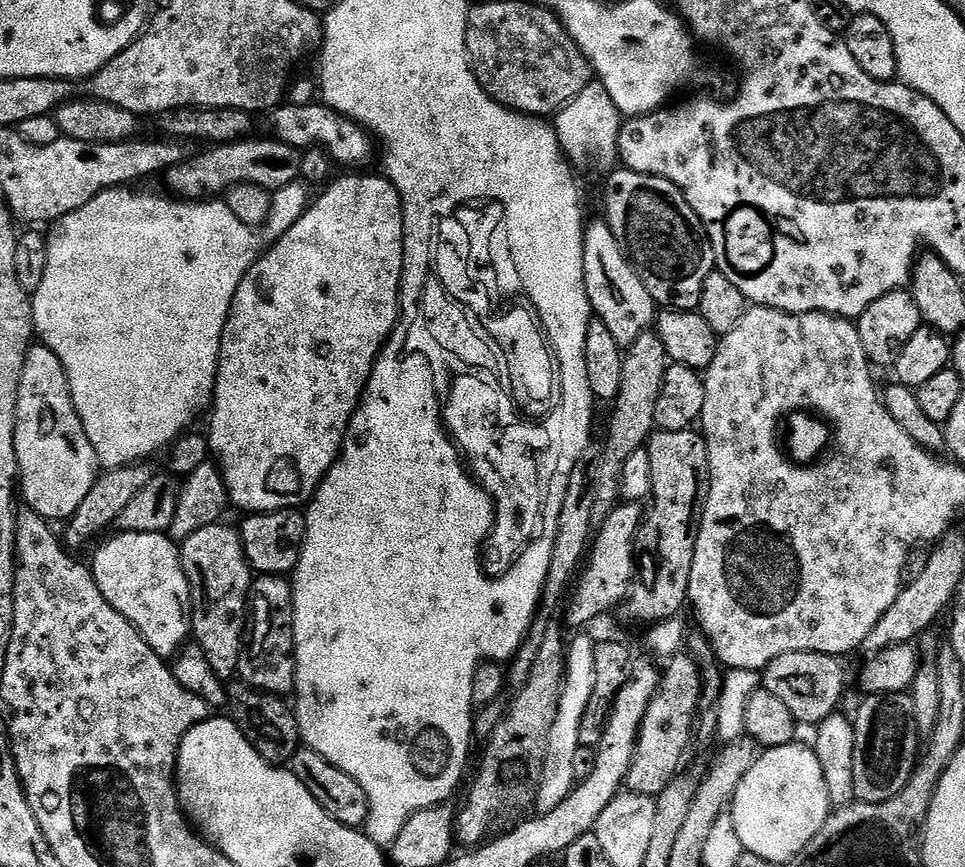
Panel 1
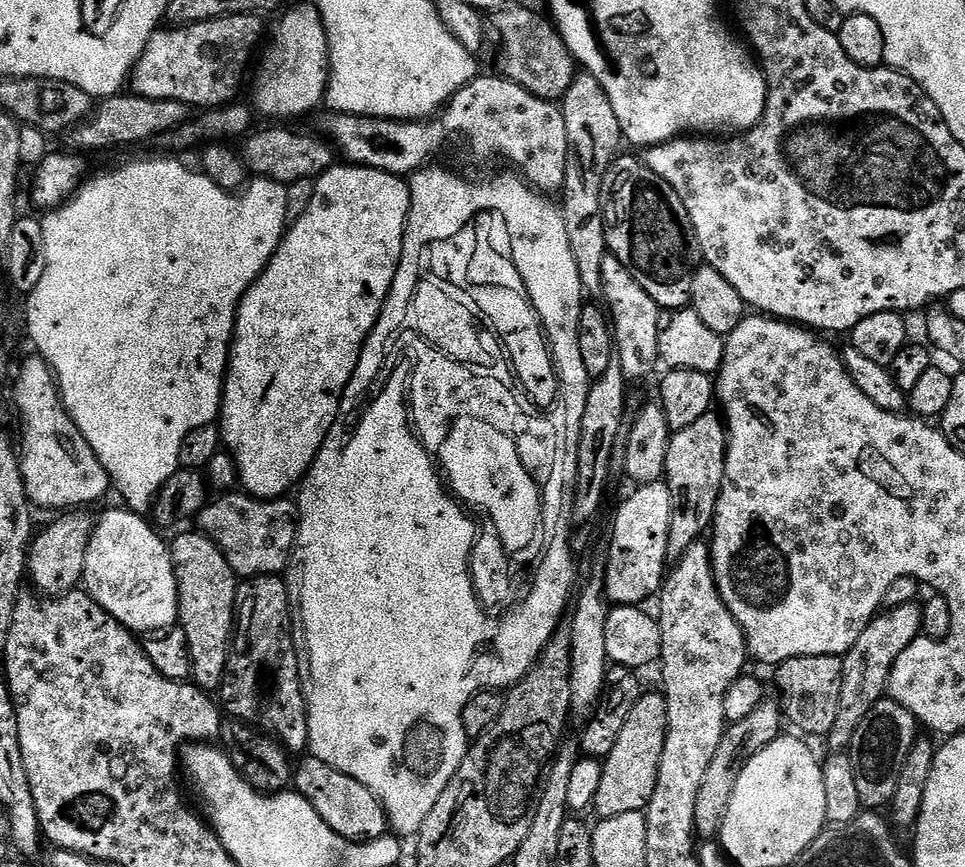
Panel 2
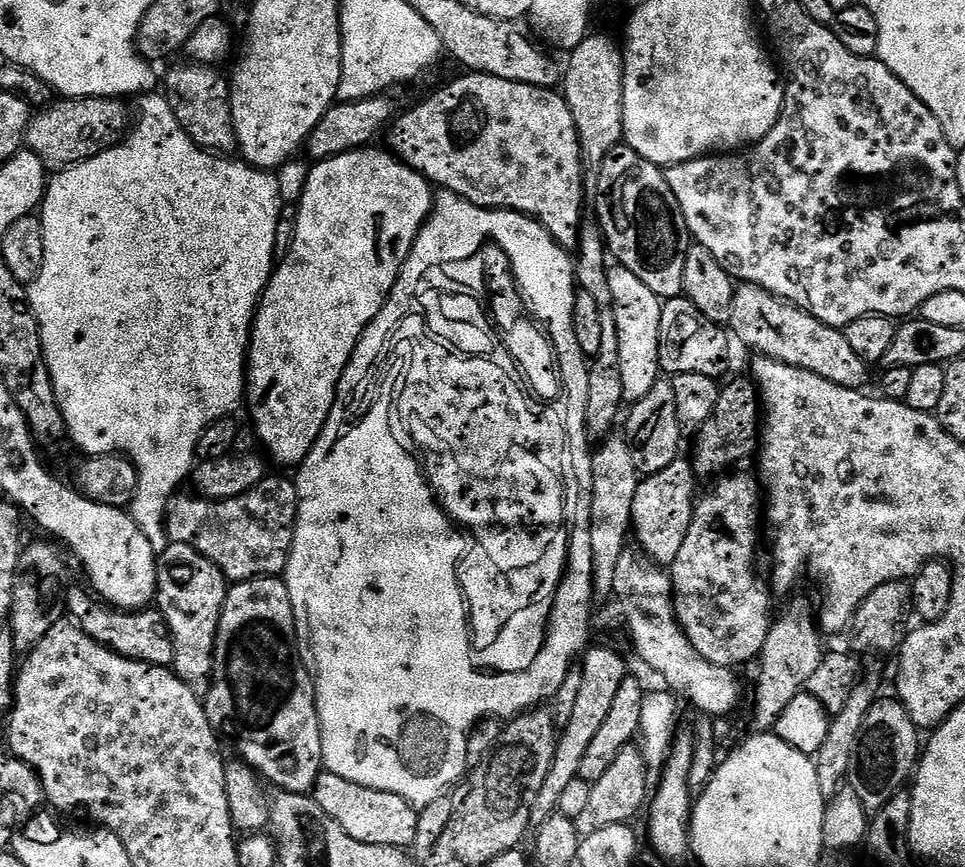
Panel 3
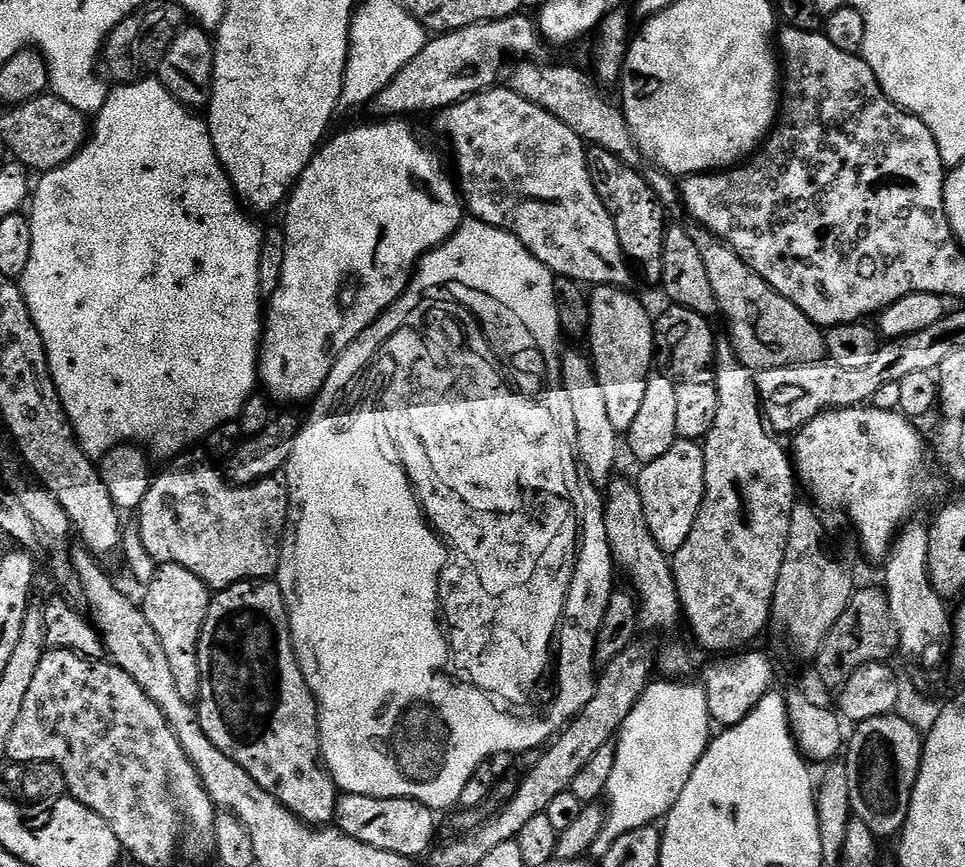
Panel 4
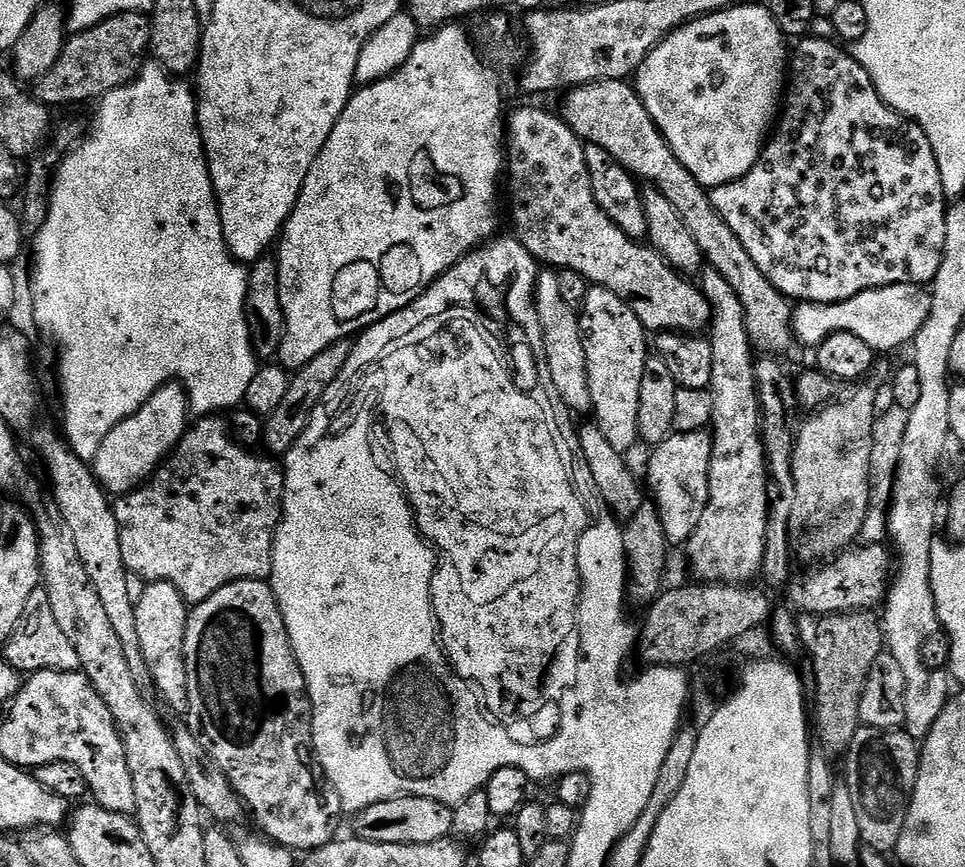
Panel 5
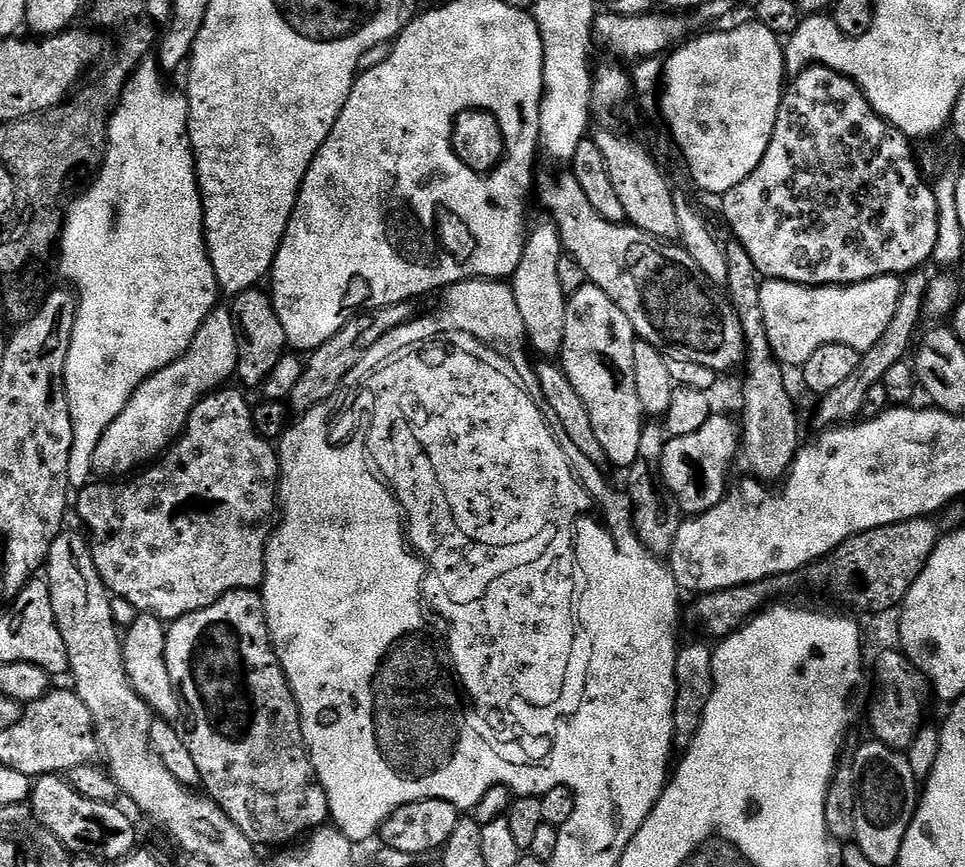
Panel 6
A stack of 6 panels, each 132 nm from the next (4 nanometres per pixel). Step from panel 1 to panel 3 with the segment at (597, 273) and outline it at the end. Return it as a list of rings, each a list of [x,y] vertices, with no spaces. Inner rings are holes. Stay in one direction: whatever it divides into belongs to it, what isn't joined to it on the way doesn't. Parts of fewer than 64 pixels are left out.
[[[619,266],[608,269],[610,295],[614,298],[614,318],[618,328],[618,362],[622,370],[622,394],[625,401],[635,402],[646,398],[661,379],[658,346],[660,345],[660,323],[662,322],[662,301],[645,286],[630,270]]]

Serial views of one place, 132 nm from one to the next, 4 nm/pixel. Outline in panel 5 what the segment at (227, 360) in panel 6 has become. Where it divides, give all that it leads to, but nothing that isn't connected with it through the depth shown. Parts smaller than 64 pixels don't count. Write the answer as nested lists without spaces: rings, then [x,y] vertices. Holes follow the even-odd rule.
[[[179,383],[164,384],[135,414],[118,422],[118,426],[114,426],[114,430],[102,438],[98,454],[90,461],[96,481],[105,492],[116,498],[136,491],[168,459],[189,427],[187,392]]]

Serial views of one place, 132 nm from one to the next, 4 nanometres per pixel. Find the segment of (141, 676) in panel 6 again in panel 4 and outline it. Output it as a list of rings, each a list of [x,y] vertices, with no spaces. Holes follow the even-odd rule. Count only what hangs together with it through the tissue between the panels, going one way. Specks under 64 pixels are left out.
[[[161,564],[156,569],[153,580],[146,586],[148,592],[142,599],[142,607],[154,634],[162,641],[162,650],[166,650],[166,659],[170,661],[170,670],[174,673],[174,682],[178,685],[178,694],[186,702],[196,704],[202,690],[202,674],[198,662],[198,642],[202,626],[206,622],[208,608],[212,604],[213,593],[186,566]]]

